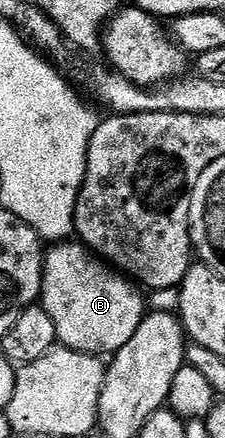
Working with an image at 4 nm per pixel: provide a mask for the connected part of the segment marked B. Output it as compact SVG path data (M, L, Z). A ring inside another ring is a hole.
M59 241L52 247L43 260L41 306L57 325L58 342L87 355L114 356L141 325L145 314L142 297L118 270L101 261L82 242Z

